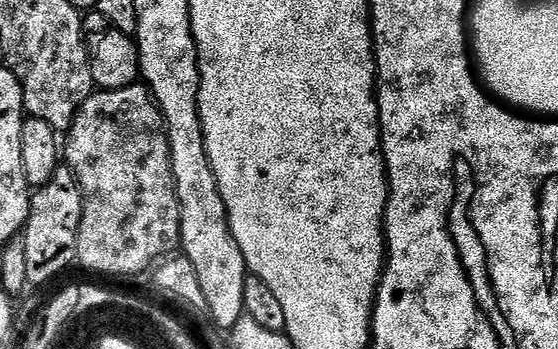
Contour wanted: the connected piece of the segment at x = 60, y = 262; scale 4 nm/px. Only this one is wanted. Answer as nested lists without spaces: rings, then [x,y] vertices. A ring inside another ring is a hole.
[[[60,167],[47,185],[38,186],[31,194],[31,210],[27,228],[21,236],[25,243],[25,256],[29,282],[32,286],[43,285],[63,273],[77,261],[77,239],[79,224],[83,214],[83,196],[81,187],[75,178],[75,172]]]

